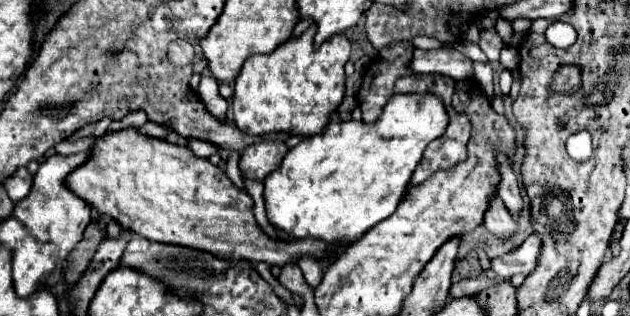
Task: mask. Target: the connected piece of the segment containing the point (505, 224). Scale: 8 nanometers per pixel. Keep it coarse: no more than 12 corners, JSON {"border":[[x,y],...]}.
{"border":[[490,196],[484,224],[498,238],[514,234],[516,220]]}

